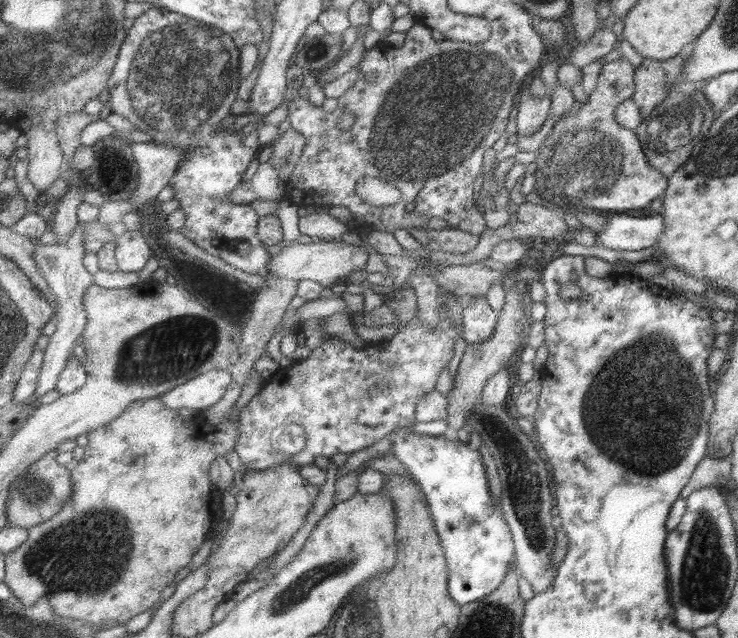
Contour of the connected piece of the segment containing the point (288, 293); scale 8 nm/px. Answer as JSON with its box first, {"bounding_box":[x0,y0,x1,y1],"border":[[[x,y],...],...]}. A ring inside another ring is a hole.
{"bounding_box":[229,277,299,387],"border":[[[279,277],[269,280],[266,289],[262,289],[255,301],[255,310],[253,311],[253,320],[249,321],[243,327],[244,333],[242,334],[242,342],[240,346],[241,359],[237,365],[231,367],[229,372],[232,374],[233,379],[241,387],[247,382],[249,374],[253,372],[255,362],[266,354],[267,342],[273,338],[275,334],[275,326],[282,323],[283,316],[290,309],[291,300],[297,297],[297,288],[299,288],[299,281],[297,279],[288,279],[287,277]]]}

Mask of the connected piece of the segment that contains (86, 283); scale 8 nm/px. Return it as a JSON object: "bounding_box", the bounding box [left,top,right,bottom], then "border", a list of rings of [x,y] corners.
{"bounding_box":[33,223,93,401],"border":[[[80,223],[73,236],[63,244],[51,243],[48,245],[47,242],[37,242],[37,247],[35,247],[35,262],[43,274],[43,278],[49,282],[53,294],[57,296],[57,302],[59,302],[59,307],[56,308],[56,318],[58,319],[58,325],[56,331],[51,335],[51,342],[45,351],[45,363],[40,375],[40,380],[38,381],[38,390],[35,396],[33,396],[33,401],[39,401],[43,399],[43,395],[47,394],[50,390],[57,388],[60,382],[61,374],[65,371],[66,366],[73,355],[73,348],[77,346],[77,340],[81,338],[83,332],[85,332],[85,326],[87,326],[87,311],[85,311],[84,296],[87,289],[93,285],[93,273],[87,270],[84,265],[85,255],[87,255],[87,250],[85,250],[85,223]]]}

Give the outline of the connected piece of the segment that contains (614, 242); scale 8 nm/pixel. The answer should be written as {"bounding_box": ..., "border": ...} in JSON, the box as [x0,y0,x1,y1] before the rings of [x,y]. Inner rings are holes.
{"bounding_box":[596,213,663,250],"border":[[[609,213],[605,227],[596,233],[597,245],[611,250],[649,248],[663,231],[663,216],[635,217],[627,213]]]}

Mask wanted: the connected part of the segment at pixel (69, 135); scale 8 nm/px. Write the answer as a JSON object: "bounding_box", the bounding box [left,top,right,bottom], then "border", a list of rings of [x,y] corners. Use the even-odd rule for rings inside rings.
{"bounding_box":[59,113,99,171],"border":[[[65,113],[59,118],[59,140],[61,148],[64,149],[65,166],[64,171],[77,171],[71,167],[71,159],[75,157],[75,151],[81,146],[81,132],[99,120],[98,114],[81,113]]]}

